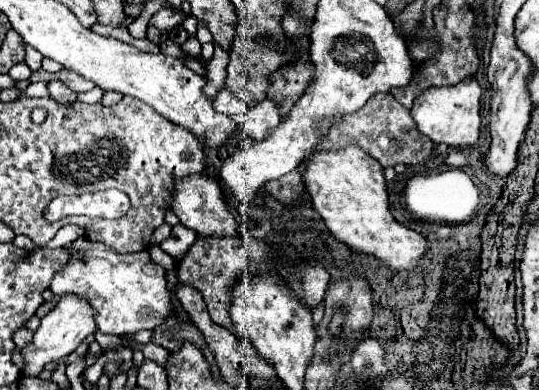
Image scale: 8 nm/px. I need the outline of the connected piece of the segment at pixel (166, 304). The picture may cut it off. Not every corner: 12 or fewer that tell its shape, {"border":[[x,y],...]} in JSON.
{"border":[[87,237],[53,295],[85,295],[103,333],[153,329],[171,313],[149,249],[121,255]]}

